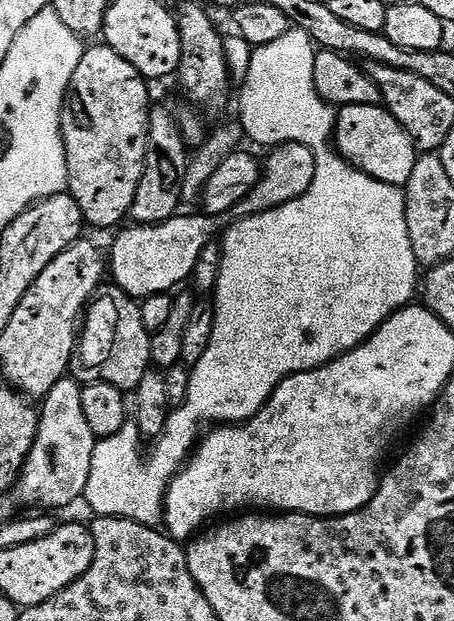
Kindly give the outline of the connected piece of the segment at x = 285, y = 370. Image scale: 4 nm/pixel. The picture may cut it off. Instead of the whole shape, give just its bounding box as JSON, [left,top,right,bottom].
[83,28,418,527]

